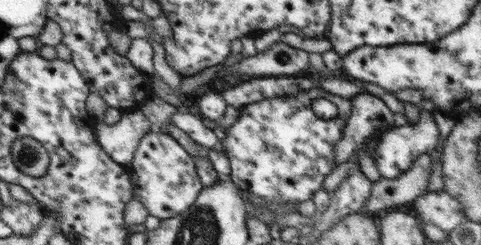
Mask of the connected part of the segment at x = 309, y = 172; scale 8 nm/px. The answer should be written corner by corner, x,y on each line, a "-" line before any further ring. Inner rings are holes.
324,88
302,90
298,95
272,97
262,99
252,105
248,104
240,108
238,121
225,130
226,137
220,141
218,148
228,157
231,165
231,180
240,187
240,190
248,190
252,194
258,194
269,202
303,202
312,199
314,192
322,186
324,178
332,171
334,162
334,145
342,138
345,120
352,111
350,98
340,97
330,93
-
314,99
328,99
338,108
338,115
323,119
311,110

